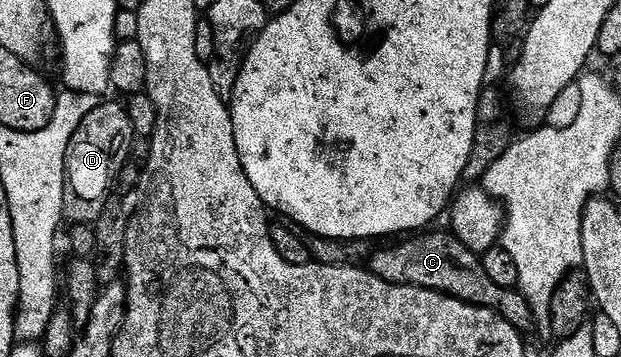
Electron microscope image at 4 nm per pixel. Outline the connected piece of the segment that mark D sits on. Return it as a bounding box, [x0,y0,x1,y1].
[63,101,137,225]

